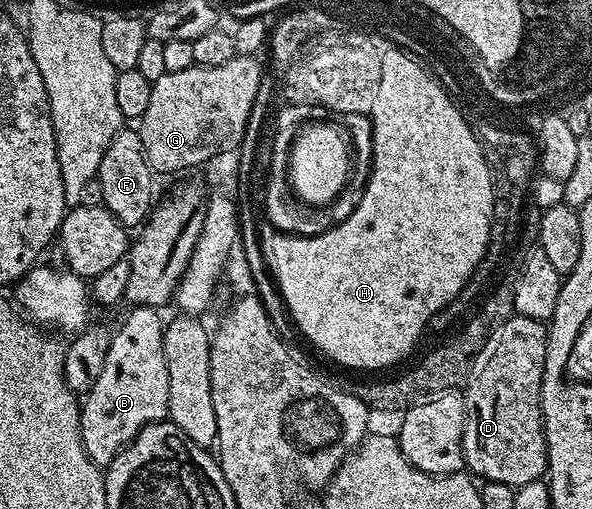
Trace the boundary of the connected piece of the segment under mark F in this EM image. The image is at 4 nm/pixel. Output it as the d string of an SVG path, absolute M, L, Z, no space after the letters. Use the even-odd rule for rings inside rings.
M122 128L106 148L97 178L102 185L104 206L125 228L139 227L154 206L154 172L145 160L139 131ZM133 226L133 227L132 227Z

